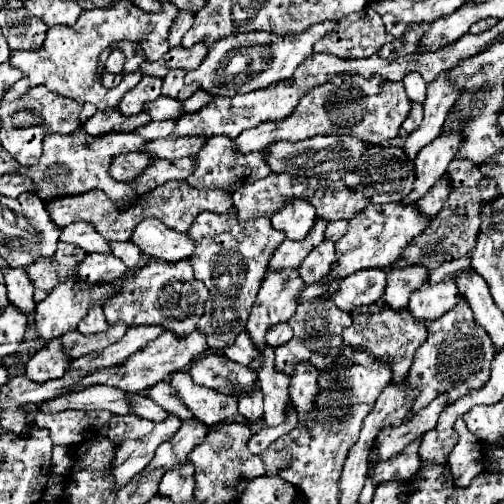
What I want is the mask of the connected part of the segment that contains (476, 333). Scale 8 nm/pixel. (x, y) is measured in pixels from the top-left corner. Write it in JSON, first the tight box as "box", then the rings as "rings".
{"box":[404,301,494,421],"rings":[[[458,301],[456,307],[446,313],[446,317],[440,317],[438,321],[434,321],[434,325],[428,327],[428,339],[414,355],[414,365],[408,373],[408,385],[412,389],[418,389],[420,393],[416,395],[404,421],[410,421],[436,395],[446,393],[448,405],[452,405],[456,399],[468,395],[472,389],[482,389],[490,379],[492,359],[494,347],[490,337],[486,337],[486,331],[474,321],[472,309]]]}

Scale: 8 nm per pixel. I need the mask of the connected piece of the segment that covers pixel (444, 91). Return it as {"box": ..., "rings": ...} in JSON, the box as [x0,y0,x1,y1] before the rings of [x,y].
{"box":[404,73,458,159],"rings":[[[442,73],[438,81],[432,81],[428,85],[428,97],[424,103],[424,121],[418,127],[418,131],[408,135],[404,145],[404,155],[408,159],[414,159],[418,155],[418,149],[426,147],[430,141],[434,141],[440,135],[440,129],[456,97],[458,97],[458,89],[454,89],[454,85],[446,81],[446,73]]]}

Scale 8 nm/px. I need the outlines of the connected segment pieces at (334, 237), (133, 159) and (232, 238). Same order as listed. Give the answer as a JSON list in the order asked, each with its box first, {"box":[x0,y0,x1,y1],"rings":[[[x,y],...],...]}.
[{"box":[324,221,348,241],"rings":[[[332,221],[332,223],[328,223],[324,237],[328,241],[338,241],[346,233],[346,229],[348,229],[348,221]]]},{"box":[110,152,153,182],"rings":[[[130,152],[125,153],[125,167],[120,168],[114,166],[110,167],[111,176],[120,182],[127,182],[134,180],[141,172],[143,172],[153,161],[153,159],[144,152]]]},{"box":[188,209,286,349],"rings":[[[234,209],[224,215],[200,213],[188,229],[188,235],[198,245],[198,253],[194,253],[194,259],[190,259],[194,275],[210,291],[210,299],[204,307],[206,311],[198,321],[198,331],[206,335],[210,349],[224,349],[232,345],[236,335],[246,329],[250,309],[262,285],[262,277],[266,275],[270,253],[278,249],[286,235],[274,231],[270,219],[266,217],[238,223]]]}]

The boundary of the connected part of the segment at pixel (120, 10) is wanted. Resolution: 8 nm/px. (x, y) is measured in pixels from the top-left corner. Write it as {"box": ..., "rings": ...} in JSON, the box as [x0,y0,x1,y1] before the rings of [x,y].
{"box":[4,1,178,111],"rings":[[[122,1],[114,5],[114,9],[94,9],[90,13],[82,13],[74,27],[68,25],[54,25],[46,35],[46,41],[38,53],[30,51],[14,51],[10,55],[10,63],[22,71],[22,79],[10,87],[4,101],[14,101],[28,89],[36,85],[46,85],[50,91],[70,97],[80,103],[92,103],[98,111],[116,109],[124,95],[116,95],[116,89],[106,89],[96,77],[96,63],[98,55],[108,43],[114,41],[134,41],[144,49],[148,61],[158,61],[168,53],[168,33],[172,23],[178,17],[178,9],[174,9],[168,1],[164,1],[162,13],[142,13],[134,9],[130,1]]]}

